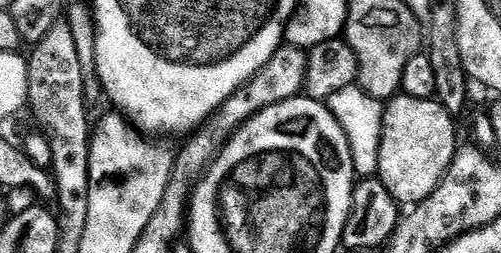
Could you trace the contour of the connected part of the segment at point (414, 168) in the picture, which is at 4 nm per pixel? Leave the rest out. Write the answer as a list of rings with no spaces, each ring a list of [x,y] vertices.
[[[399,93],[385,104],[382,112],[377,178],[400,205],[417,205],[425,201],[440,185],[460,146],[454,132],[454,119],[438,102],[437,98],[421,99]]]

